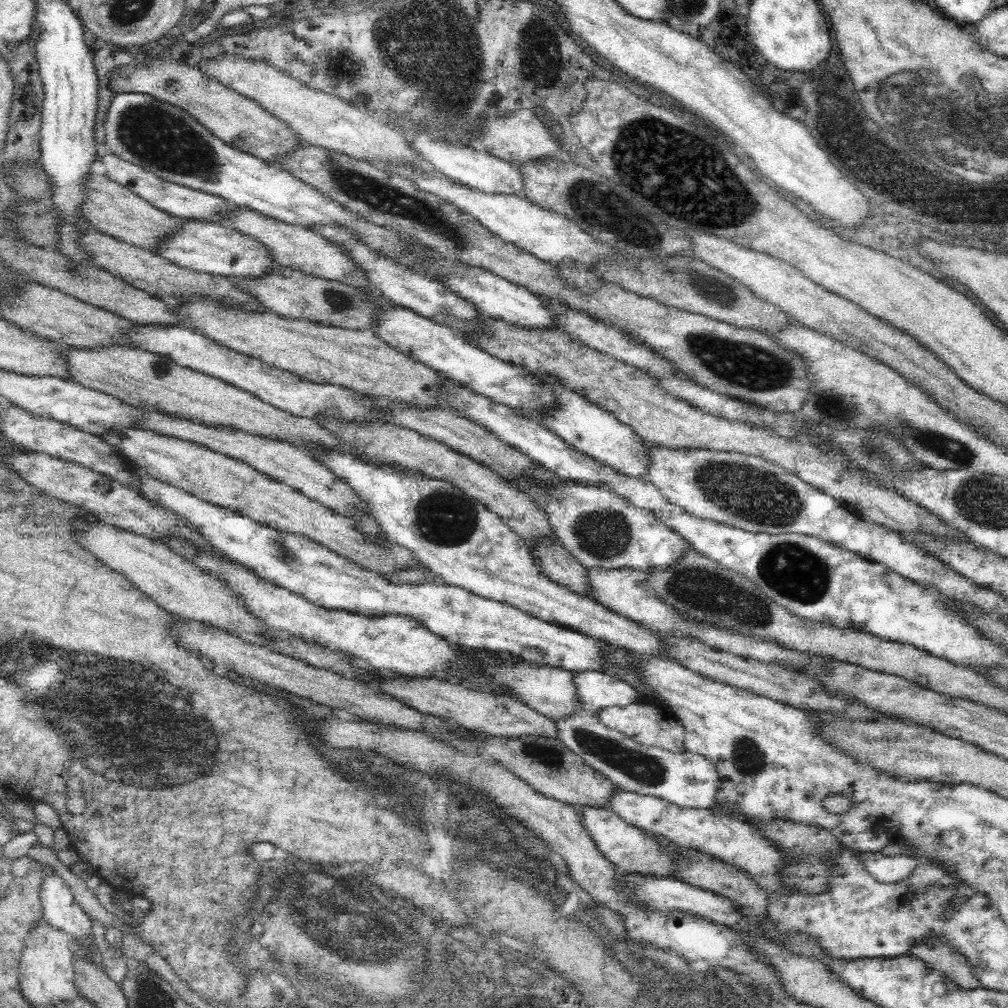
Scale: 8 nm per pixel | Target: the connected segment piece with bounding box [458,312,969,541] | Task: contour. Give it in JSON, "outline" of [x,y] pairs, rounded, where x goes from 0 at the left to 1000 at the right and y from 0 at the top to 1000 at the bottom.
{"outline":[[[476,310],[472,312],[472,320],[474,323],[468,329],[454,331],[476,347],[515,363],[529,373],[540,371],[552,374],[562,386],[568,387],[587,401],[606,409],[615,420],[627,425],[632,434],[636,434],[641,440],[670,446],[700,445],[753,453],[786,467],[794,476],[823,491],[839,504],[847,504],[853,514],[875,521],[894,532],[919,528],[933,535],[955,534],[956,537],[961,537],[948,525],[942,525],[937,517],[926,512],[921,505],[914,504],[886,486],[874,484],[869,478],[863,477],[857,468],[842,468],[839,462],[826,458],[804,439],[797,437],[781,438],[770,431],[762,430],[762,427],[753,427],[750,423],[741,423],[735,418],[723,418],[721,415],[700,410],[673,394],[664,393],[645,371],[583,345],[563,330],[550,326],[517,325]]]}

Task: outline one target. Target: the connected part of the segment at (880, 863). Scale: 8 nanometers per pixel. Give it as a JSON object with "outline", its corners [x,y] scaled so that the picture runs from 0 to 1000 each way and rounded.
{"outline":[[[851,845],[851,851],[855,853],[857,863],[874,876],[890,876],[906,866],[910,857],[916,855],[914,851],[891,849],[877,849],[873,845]]]}

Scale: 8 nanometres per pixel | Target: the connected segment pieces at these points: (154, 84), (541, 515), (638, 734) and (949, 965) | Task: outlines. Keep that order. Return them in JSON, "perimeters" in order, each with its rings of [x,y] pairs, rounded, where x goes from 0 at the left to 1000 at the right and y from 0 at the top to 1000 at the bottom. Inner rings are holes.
{"perimeters":[[[[165,59],[113,65],[111,76],[108,77],[108,89],[113,93],[147,93],[161,101],[177,105],[226,145],[253,154],[266,163],[275,161],[277,156],[284,155],[286,151],[301,143],[297,134],[294,134],[285,122],[266,112],[256,102],[217,83],[214,78],[206,76],[194,65],[187,65],[182,62]]],[[[314,414],[313,417],[329,432],[336,433],[345,443],[351,443],[357,452],[364,452],[365,456],[376,456],[377,460],[396,460],[396,463],[403,463],[405,467],[417,468],[419,471],[440,475],[449,480],[467,494],[478,498],[484,506],[492,509],[502,522],[523,539],[528,537],[528,540],[538,541],[542,536],[554,537],[550,533],[542,507],[538,506],[527,492],[508,483],[507,479],[494,469],[439,439],[422,435],[419,431],[413,430],[413,427],[384,419],[367,418],[365,421],[355,422],[351,418],[330,417],[330,414]]],[[[634,693],[620,701],[601,701],[595,706],[589,706],[589,710],[603,723],[612,724],[637,740],[652,740],[673,748],[680,745],[678,717],[659,696],[653,698]]],[[[913,933],[903,942],[903,947],[920,955],[921,960],[935,964],[956,982],[966,982],[972,979],[972,973],[965,966],[957,949],[950,944],[945,944],[945,941],[935,933],[928,937]]]]}

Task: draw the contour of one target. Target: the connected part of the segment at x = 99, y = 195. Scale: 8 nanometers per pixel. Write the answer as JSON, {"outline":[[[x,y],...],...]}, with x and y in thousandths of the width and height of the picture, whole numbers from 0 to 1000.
{"outline":[[[93,160],[90,171],[85,179],[85,195],[81,200],[81,213],[86,216],[89,225],[93,225],[99,231],[103,231],[127,242],[143,247],[155,247],[170,235],[170,231],[177,230],[179,215],[172,215],[151,204],[133,192],[127,186],[119,185],[119,182],[111,180],[103,173],[103,164],[99,160]]]}

